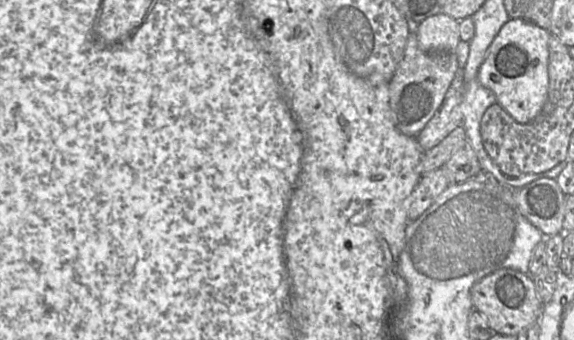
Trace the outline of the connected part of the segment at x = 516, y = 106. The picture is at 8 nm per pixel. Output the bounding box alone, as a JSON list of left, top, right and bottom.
[478,18,549,123]

